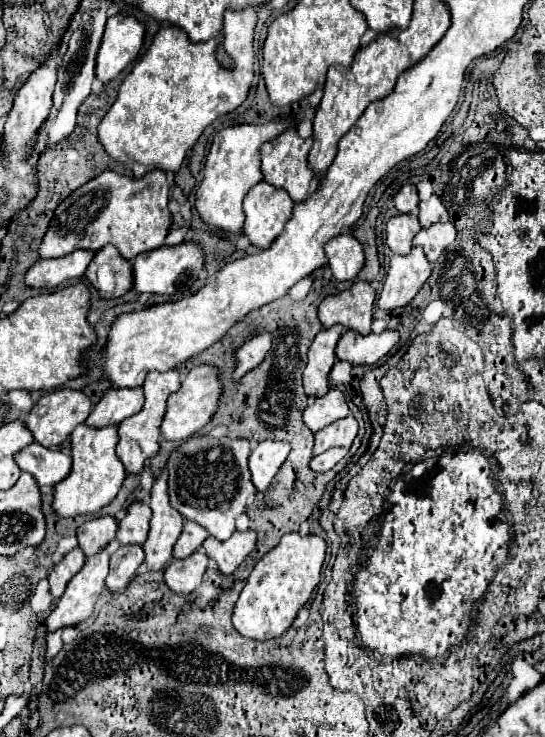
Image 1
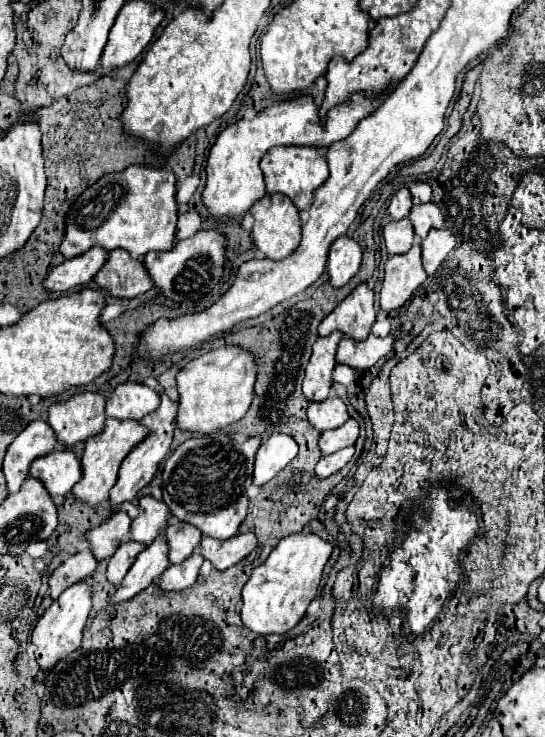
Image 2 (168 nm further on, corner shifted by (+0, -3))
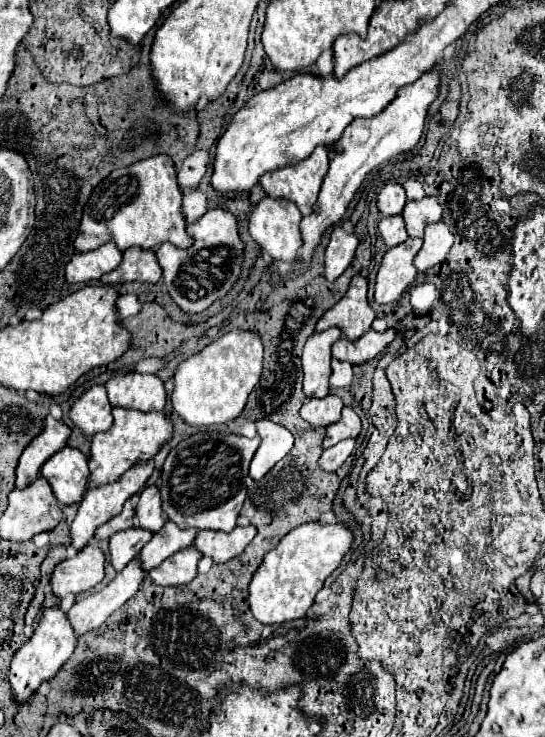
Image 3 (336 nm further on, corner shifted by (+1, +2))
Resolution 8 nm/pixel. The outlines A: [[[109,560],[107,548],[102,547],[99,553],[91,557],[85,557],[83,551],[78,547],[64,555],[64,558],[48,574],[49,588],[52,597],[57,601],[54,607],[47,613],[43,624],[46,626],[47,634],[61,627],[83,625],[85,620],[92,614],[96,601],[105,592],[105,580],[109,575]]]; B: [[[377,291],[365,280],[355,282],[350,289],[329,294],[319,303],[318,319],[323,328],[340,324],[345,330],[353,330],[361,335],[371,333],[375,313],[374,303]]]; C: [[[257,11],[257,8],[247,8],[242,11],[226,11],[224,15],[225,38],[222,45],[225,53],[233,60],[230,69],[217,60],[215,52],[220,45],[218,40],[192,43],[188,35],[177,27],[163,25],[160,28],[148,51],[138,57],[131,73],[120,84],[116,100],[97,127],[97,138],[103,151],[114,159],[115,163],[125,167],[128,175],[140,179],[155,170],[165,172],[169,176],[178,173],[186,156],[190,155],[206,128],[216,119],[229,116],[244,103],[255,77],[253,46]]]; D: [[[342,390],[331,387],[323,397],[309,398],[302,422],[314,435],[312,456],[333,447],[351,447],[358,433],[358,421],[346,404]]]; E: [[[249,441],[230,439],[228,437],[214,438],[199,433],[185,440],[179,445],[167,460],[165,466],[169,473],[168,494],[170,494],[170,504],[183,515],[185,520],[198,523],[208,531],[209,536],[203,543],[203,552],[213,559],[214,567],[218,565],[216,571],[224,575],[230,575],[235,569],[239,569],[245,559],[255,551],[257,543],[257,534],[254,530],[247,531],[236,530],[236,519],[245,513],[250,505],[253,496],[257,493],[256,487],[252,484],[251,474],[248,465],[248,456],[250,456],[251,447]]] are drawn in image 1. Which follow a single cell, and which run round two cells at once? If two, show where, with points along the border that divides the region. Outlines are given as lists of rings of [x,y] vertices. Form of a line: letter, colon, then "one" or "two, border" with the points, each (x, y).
A: two, border (86, 557), (82, 566), (69, 579), (63, 593), (56, 600)
B: one
C: one
D: two, border (351, 413), (334, 420), (313, 433)
E: two, border (236, 530), (223, 540), (211, 535), (209, 536)

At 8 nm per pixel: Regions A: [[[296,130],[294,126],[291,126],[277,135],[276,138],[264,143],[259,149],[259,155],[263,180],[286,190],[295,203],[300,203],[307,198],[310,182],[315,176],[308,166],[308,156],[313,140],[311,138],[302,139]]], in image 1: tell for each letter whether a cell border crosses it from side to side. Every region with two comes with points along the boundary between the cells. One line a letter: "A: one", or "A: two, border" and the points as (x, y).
A: one

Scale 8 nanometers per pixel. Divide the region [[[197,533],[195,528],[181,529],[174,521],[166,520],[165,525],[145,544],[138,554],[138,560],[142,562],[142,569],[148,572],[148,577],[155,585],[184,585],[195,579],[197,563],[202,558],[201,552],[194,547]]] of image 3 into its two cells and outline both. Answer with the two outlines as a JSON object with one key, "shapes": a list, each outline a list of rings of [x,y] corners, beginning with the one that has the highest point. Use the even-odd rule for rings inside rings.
{"shapes":[[[[166,520],[165,525],[153,535],[151,541],[146,543],[138,554],[142,569],[149,572],[174,553],[194,546],[197,533],[198,530],[195,528],[181,529],[174,521]]],[[[194,546],[181,549],[157,568],[150,569],[148,577],[158,586],[176,586],[190,583],[197,575],[197,563],[202,558]]]]}

